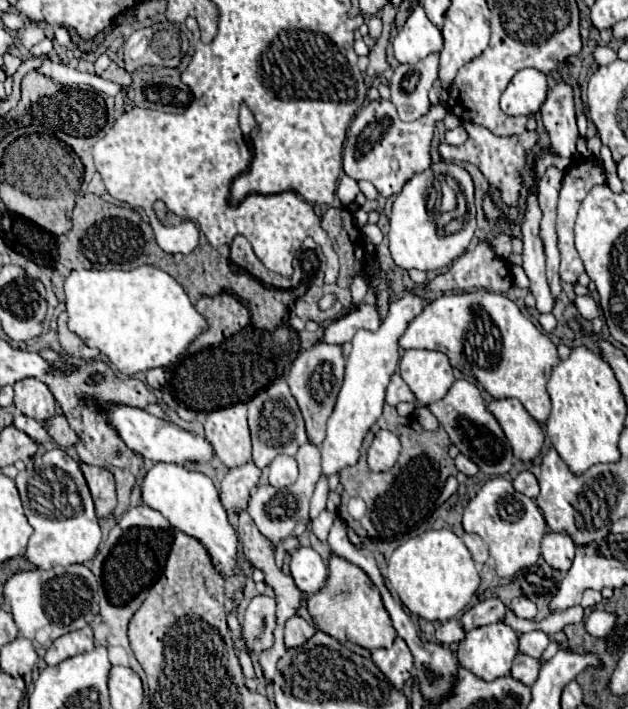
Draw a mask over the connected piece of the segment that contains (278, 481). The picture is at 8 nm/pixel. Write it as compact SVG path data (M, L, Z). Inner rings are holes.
M281 455L275 457L273 463L269 465L269 483L277 489L293 485L293 481L297 481L297 461L295 457L289 455Z

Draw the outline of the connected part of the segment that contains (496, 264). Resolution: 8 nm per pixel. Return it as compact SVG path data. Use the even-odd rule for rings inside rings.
M479 243L473 251L461 255L453 267L427 283L433 291L475 291L479 287L505 293L511 287L507 263L491 251L491 245Z

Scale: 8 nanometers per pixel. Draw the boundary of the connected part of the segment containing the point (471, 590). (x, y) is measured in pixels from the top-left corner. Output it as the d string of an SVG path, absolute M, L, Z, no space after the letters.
M431 529L399 545L389 559L387 579L413 615L441 623L457 617L479 587L479 573L469 549L449 529Z

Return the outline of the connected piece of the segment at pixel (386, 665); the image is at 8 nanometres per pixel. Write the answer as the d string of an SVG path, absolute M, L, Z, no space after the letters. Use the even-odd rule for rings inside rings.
M401 637L395 639L391 649L375 649L371 651L373 663L387 675L387 679L397 687L403 689L403 683L411 677L413 655Z

